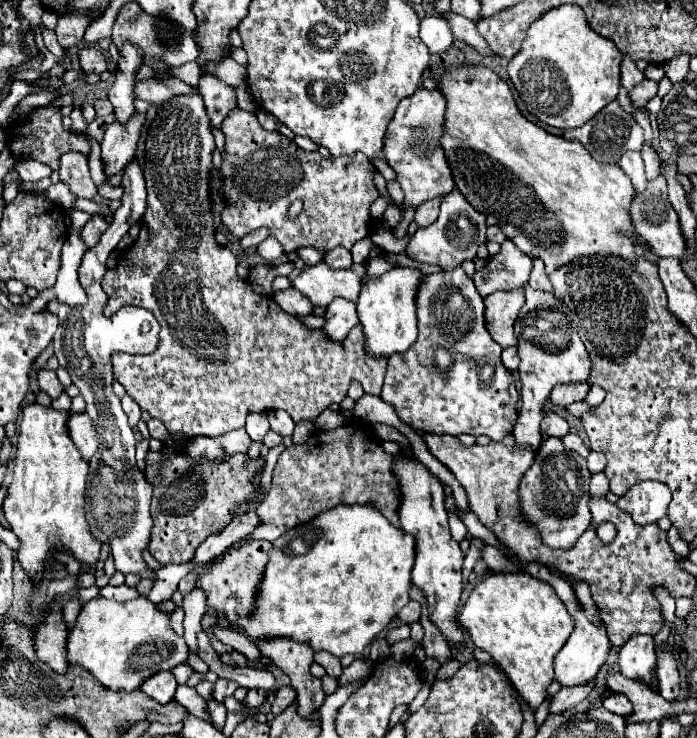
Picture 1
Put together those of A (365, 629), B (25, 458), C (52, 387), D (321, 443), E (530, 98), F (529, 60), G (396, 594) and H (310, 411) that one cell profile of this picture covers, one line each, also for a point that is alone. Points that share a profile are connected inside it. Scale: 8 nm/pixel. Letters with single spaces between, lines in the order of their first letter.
A G
B
C
D
E F
H

